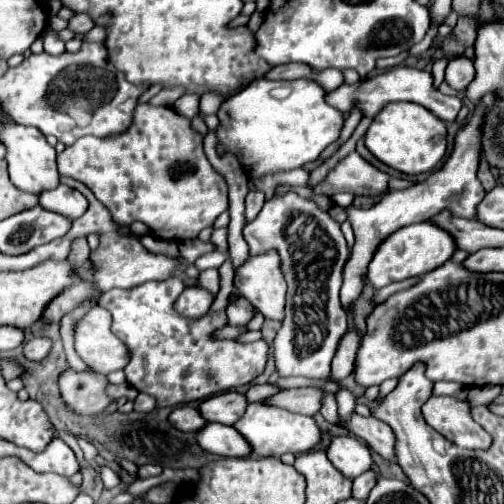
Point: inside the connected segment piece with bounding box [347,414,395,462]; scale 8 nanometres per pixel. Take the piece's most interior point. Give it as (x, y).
(377, 434)

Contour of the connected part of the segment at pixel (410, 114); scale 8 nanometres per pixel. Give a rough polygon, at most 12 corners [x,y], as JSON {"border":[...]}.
{"border":[[387,104],[367,148],[403,174],[435,170],[445,122],[419,104]]}

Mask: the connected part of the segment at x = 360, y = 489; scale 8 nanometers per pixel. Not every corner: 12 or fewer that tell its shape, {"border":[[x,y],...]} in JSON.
{"border":[[371,470],[353,480],[353,498],[367,500],[375,474]]}

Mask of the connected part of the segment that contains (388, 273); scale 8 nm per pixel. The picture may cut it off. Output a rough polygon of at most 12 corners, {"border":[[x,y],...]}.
{"border":[[433,222],[409,224],[377,248],[375,290],[447,262],[455,240]]}

